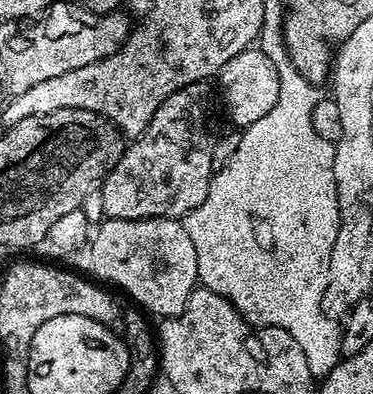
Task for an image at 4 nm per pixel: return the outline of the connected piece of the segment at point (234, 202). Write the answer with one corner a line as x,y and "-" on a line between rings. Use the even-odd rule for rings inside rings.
291,64
281,65
279,71
281,84
279,85
278,102
274,104
274,108
271,108
266,116
262,116
257,123
247,127
239,135
236,150
230,156
228,163
213,173
212,180
208,183
206,200
202,200
202,204
198,204
198,208
194,208
189,214
184,215
182,224
190,236
190,244
194,244
199,285
203,289
225,298
240,314
240,317
253,327
273,326
290,332
290,336
294,336
294,340
298,340
298,344
302,347
302,352
306,356
306,364
310,364
312,375
327,376
342,361
340,353
341,323
335,317
325,314
322,308
322,296
326,292
330,276
330,252
334,248
334,236
338,236
338,224
340,223
340,209
334,184
334,145
318,136
311,123
312,110
322,98
322,94
316,91
319,90
317,83
307,82

